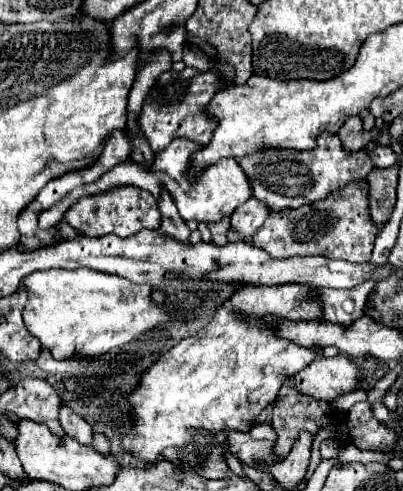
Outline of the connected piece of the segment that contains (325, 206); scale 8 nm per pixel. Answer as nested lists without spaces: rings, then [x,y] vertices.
[[[368,181],[350,183],[332,197],[320,199],[308,207],[272,211],[264,225],[254,233],[252,243],[264,249],[276,259],[286,259],[294,255],[324,255],[328,259],[344,259],[350,263],[368,263],[378,227],[370,217],[368,203]]]

